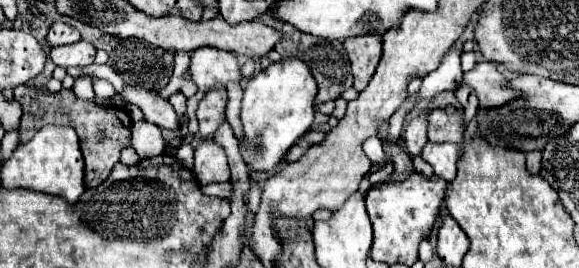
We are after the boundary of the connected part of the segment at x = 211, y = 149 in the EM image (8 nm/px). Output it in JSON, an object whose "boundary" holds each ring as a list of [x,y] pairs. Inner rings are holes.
{"boundary":[[[205,139],[195,149],[193,175],[201,185],[229,181],[229,165],[223,147],[211,139]]]}

